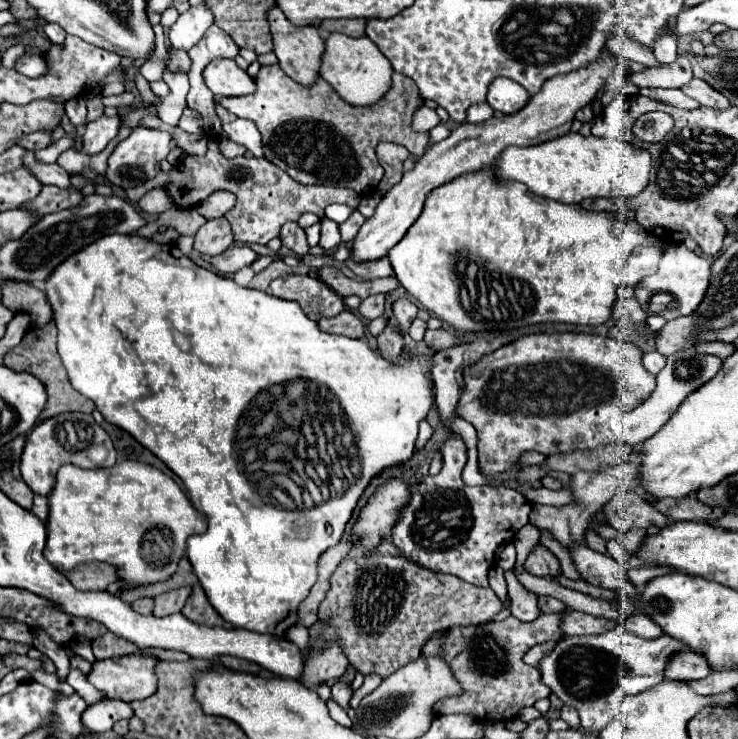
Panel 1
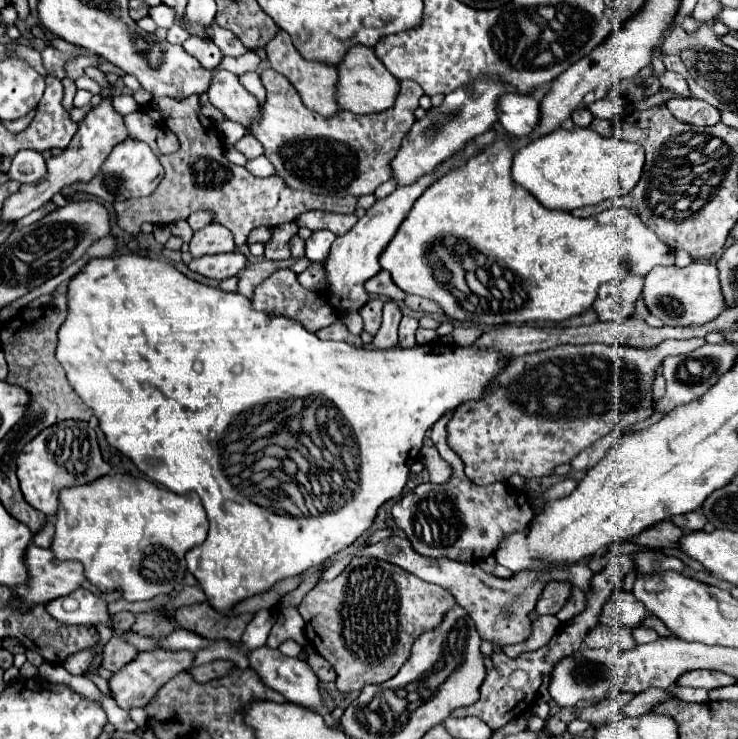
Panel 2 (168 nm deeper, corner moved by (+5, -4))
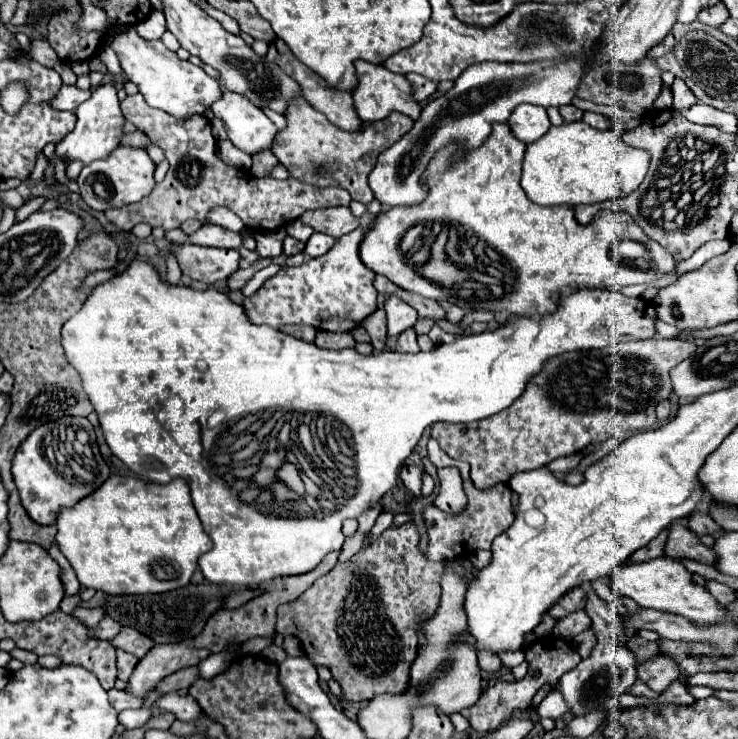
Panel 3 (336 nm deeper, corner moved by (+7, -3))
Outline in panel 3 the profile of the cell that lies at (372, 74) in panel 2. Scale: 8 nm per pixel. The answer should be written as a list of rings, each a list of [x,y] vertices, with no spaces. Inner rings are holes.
[[[357,60],[355,62],[355,68],[357,68],[357,78],[359,78],[359,86],[353,90],[353,100],[355,100],[355,108],[357,108],[357,114],[361,116],[363,122],[377,122],[377,120],[383,120],[387,118],[393,110],[405,114],[405,116],[411,116],[411,120],[417,120],[417,116],[421,114],[421,106],[419,102],[413,98],[413,88],[409,84],[407,78],[399,76],[399,74],[393,74],[389,72],[387,68],[383,66],[375,66],[371,62],[365,62],[365,60]]]

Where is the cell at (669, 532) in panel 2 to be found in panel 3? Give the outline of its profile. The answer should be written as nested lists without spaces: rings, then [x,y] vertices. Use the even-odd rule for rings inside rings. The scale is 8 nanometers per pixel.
[[[683,522],[671,524],[665,554],[671,558],[691,558],[709,566],[717,564],[717,554],[711,548],[707,548],[699,540],[699,536],[693,534]]]

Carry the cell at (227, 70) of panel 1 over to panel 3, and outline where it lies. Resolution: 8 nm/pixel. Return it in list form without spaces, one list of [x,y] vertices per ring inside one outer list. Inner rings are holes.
[[[223,92],[221,100],[213,104],[213,114],[223,120],[229,140],[245,154],[253,156],[263,150],[271,150],[277,128],[265,112],[249,104],[245,96]]]

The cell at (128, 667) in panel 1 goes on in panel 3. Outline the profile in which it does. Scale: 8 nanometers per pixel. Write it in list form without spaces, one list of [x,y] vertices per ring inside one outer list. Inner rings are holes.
[[[161,644],[153,646],[143,660],[139,660],[137,668],[133,670],[133,676],[129,680],[127,692],[135,696],[147,694],[159,680],[163,680],[167,674],[173,674],[179,668],[197,666],[203,658],[207,658],[209,650],[197,650],[181,644]]]

